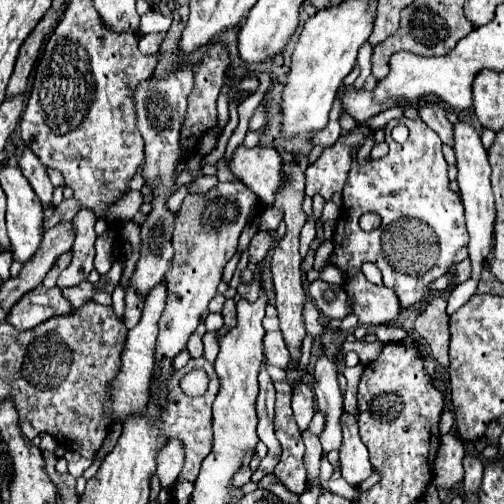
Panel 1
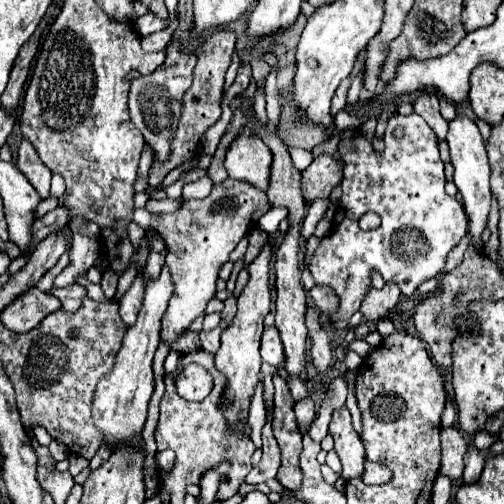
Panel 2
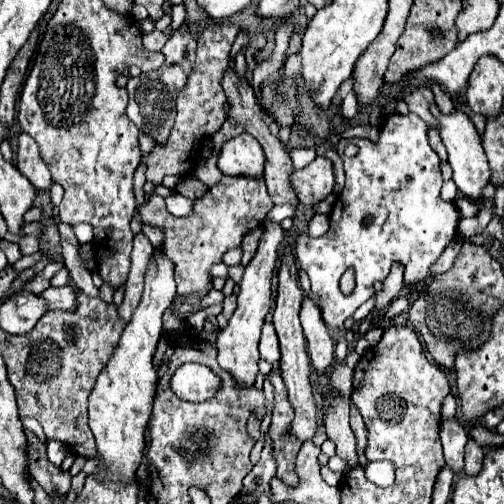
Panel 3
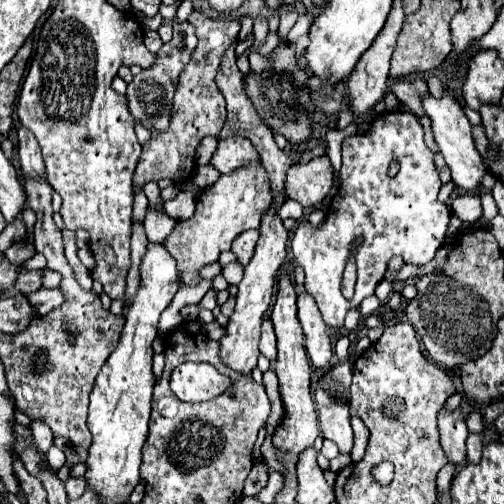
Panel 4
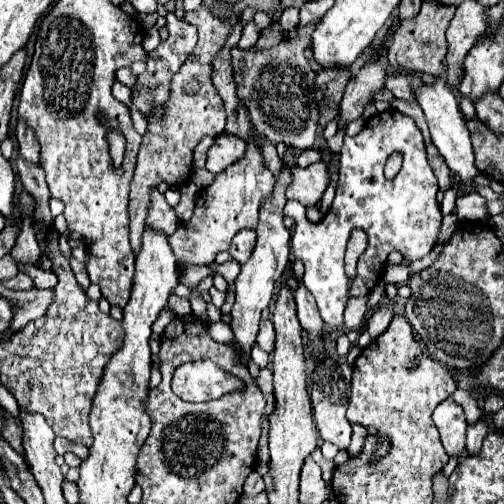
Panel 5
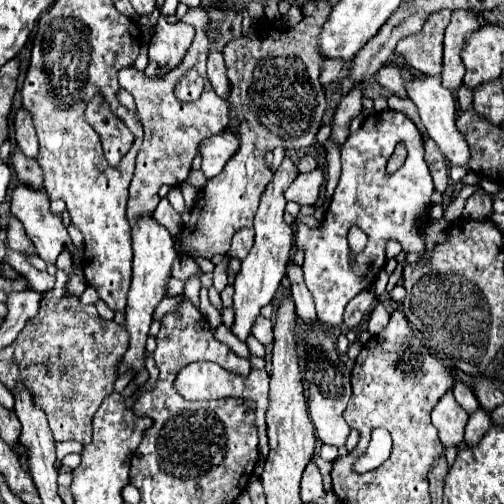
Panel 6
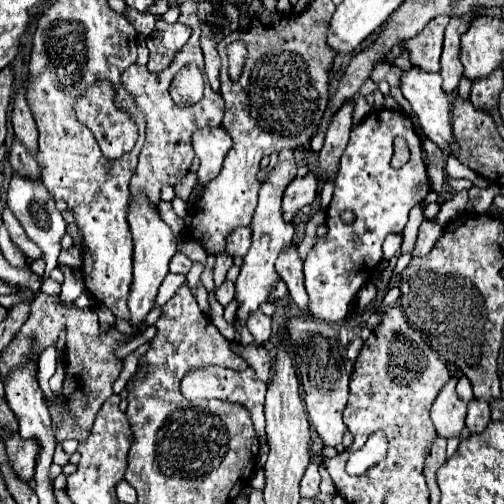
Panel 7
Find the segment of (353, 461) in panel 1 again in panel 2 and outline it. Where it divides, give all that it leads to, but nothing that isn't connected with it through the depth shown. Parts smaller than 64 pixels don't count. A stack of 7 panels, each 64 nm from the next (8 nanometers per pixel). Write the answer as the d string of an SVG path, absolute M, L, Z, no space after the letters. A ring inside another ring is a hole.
M348 408L334 410L328 432L336 440L334 450L338 452L338 458L342 462L342 478L344 480L362 478L364 462L366 462L366 450L360 442L358 432L352 426L352 418L350 418Z

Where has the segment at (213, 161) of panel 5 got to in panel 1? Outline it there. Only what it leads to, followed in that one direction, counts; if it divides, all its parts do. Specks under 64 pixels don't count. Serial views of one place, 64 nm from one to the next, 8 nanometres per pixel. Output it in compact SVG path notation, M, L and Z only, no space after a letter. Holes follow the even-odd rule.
M238 146L230 170L240 176L264 206L274 206L276 192L284 186L284 160L278 150Z

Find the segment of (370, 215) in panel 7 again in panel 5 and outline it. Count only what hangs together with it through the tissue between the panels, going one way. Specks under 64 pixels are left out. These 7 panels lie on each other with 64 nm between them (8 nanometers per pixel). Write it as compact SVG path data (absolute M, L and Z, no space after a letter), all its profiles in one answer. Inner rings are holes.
M386 110L372 116L360 134L344 138L336 198L322 222L311 223L300 202L287 200L283 215L296 221L292 250L294 256L304 262L302 282L316 298L320 316L328 326L344 328L342 314L348 298L368 296L372 292L382 278L390 252L398 250L406 260L420 260L432 252L444 218L436 194L438 180L428 164L422 132L410 116L398 110ZM394 152L404 156L404 164L394 180L386 180L384 164ZM356 228L366 232L368 246L358 258L356 278L348 280L344 274L344 252L350 232Z

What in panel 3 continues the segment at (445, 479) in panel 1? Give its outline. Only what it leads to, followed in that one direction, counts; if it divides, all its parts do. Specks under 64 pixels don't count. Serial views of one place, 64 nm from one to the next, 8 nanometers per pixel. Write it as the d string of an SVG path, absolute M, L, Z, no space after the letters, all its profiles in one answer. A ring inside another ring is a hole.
M458 418L442 420L440 440L442 440L442 446L444 446L446 466L454 474L460 474L462 468L464 468L464 446L468 442L468 430L464 428L464 424Z

